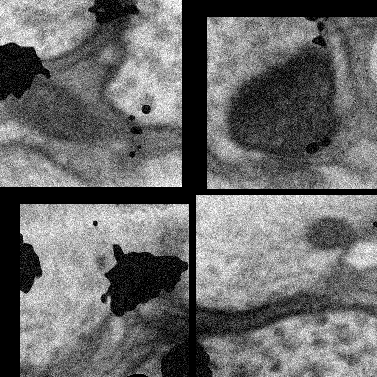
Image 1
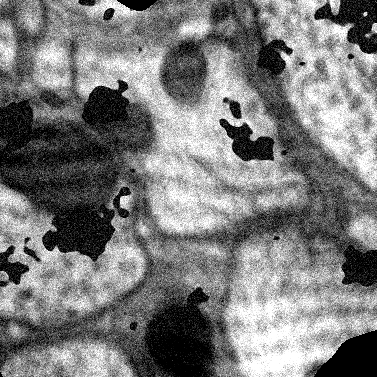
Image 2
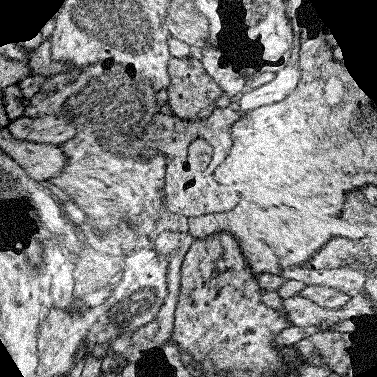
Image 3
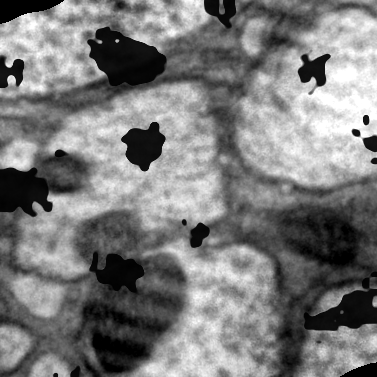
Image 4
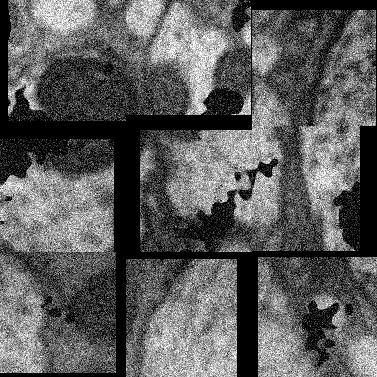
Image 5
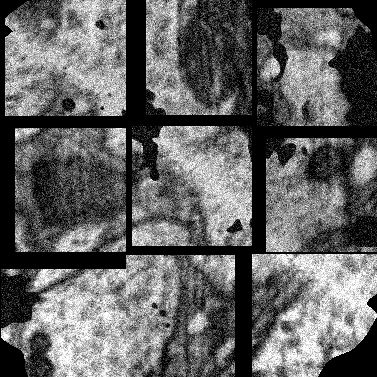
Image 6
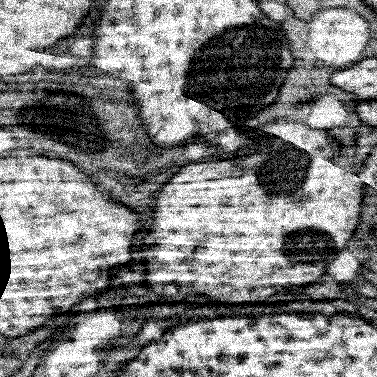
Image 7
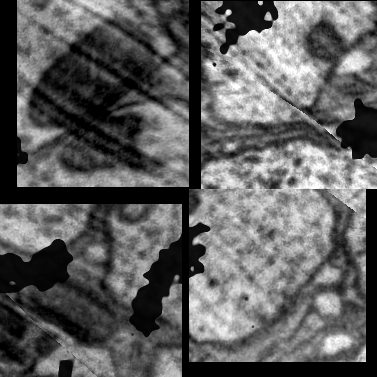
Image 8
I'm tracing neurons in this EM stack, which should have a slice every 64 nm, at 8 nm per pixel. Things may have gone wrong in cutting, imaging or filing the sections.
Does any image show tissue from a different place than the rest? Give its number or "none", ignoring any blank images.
3

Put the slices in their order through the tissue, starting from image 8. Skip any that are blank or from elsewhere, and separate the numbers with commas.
8, 6, 1, 4, 5, 2, 7

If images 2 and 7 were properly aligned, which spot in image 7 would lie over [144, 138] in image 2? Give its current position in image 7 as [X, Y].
[272, 182]

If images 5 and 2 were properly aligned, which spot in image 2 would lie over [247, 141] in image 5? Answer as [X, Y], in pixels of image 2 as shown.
[196, 123]

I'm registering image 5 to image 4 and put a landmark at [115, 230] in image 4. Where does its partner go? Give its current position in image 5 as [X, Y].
[171, 98]

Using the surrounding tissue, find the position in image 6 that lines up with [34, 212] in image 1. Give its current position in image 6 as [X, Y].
[65, 306]

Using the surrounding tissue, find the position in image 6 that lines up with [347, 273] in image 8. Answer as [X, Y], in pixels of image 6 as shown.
[207, 282]

